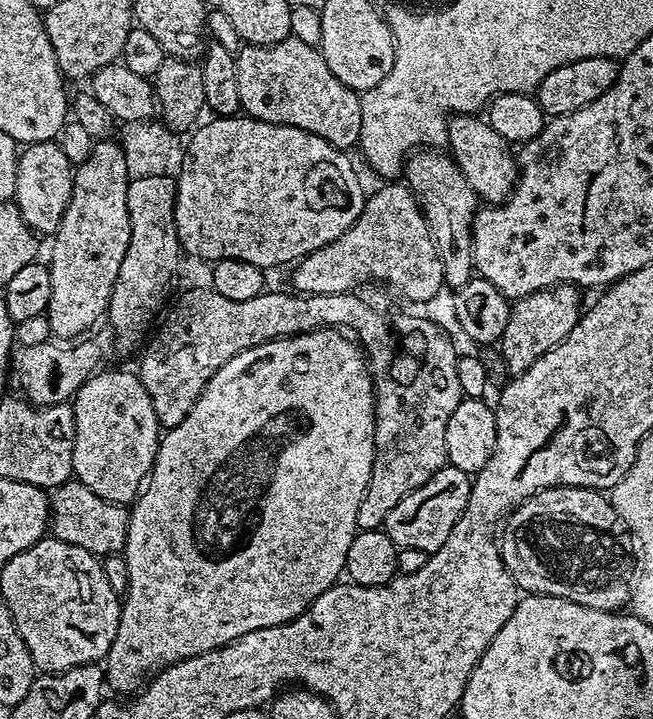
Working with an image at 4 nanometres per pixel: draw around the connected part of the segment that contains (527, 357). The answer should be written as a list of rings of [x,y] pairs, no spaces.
[[[562,284],[558,288],[547,288],[530,296],[521,296],[512,304],[510,322],[506,322],[506,330],[498,341],[500,356],[504,359],[504,364],[509,368],[512,376],[521,376],[526,370],[530,370],[530,366],[539,364],[542,354],[554,350],[554,346],[561,344],[566,338],[566,334],[570,334],[570,330],[574,330],[574,326],[580,323],[582,315],[580,295],[582,292],[577,285]]]

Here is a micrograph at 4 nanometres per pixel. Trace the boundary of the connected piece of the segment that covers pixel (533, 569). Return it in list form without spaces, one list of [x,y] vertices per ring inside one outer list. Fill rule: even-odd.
[[[542,488],[535,492],[530,499],[524,501],[515,508],[512,515],[503,521],[502,531],[498,536],[500,545],[500,557],[506,566],[506,570],[514,578],[517,589],[523,590],[528,594],[538,596],[557,596],[558,598],[566,598],[570,602],[578,602],[587,608],[597,608],[603,612],[614,612],[629,603],[634,587],[634,556],[628,553],[628,547],[633,547],[634,540],[626,531],[624,523],[620,521],[620,515],[614,510],[611,499],[607,495],[601,494],[599,491],[591,488]]]

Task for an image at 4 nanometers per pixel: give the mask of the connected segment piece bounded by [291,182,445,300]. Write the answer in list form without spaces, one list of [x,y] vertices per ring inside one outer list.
[[[384,182],[364,201],[358,218],[334,242],[314,250],[291,269],[297,293],[355,293],[359,284],[377,280],[389,284],[408,300],[432,300],[445,287],[440,251],[434,246],[428,223],[412,189],[404,182]]]

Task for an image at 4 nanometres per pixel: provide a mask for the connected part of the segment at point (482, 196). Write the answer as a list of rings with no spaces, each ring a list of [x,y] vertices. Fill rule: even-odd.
[[[456,114],[448,121],[450,155],[456,161],[466,182],[470,182],[477,197],[485,205],[503,204],[516,187],[518,160],[510,144],[500,137],[488,124],[487,119],[476,114]]]

